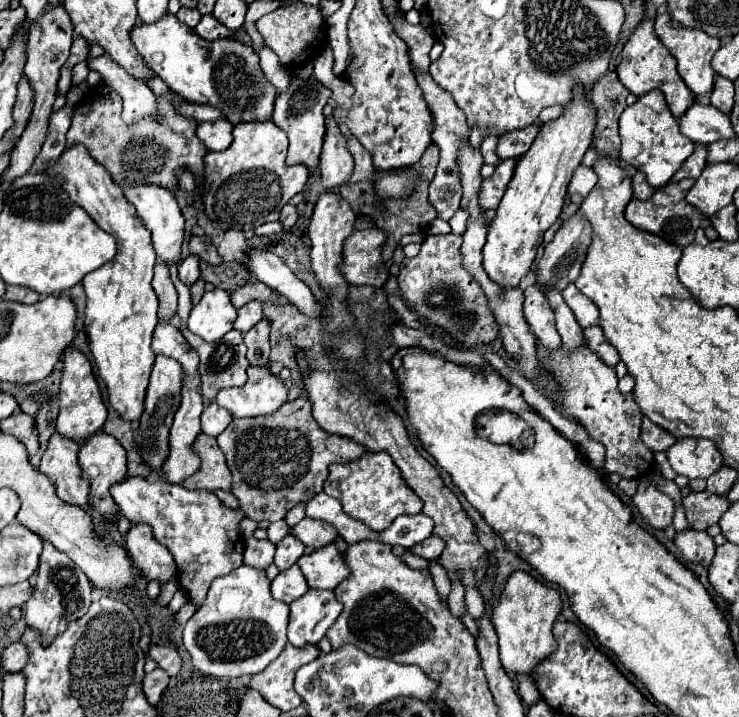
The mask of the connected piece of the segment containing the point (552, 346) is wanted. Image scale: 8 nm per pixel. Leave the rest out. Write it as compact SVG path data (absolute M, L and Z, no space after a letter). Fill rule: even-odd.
M528 286L524 290L524 296L524 316L530 332L536 336L540 346L544 346L546 350L556 350L560 346L560 338L554 326L554 312L546 296L536 286Z

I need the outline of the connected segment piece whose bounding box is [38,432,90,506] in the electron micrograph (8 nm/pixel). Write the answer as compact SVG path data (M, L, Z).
M56 432L48 442L38 470L54 480L60 500L74 506L88 506L90 482L82 478L82 470L76 460L78 450L78 442Z

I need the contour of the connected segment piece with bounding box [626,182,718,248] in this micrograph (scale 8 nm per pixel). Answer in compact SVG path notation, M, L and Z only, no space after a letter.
M670 182L670 184L662 186L662 188L658 188L654 192L654 196L650 200L644 200L644 202L632 198L630 204L626 206L626 220L630 220L636 228L652 232L656 236L662 236L666 242L672 242L672 244L676 244L680 248L688 246L694 240L694 232L698 228L704 228L704 232L706 232L706 236L710 240L718 238L716 230L712 228L712 222L700 210L696 210L694 206L690 206L686 202L686 192L682 190L682 184L684 182Z

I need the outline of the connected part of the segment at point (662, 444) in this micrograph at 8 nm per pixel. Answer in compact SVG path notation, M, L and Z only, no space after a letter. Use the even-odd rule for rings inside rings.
M644 418L642 420L642 442L654 452L662 452L662 450L668 450L676 442L676 438L670 432L656 426L654 422L650 422L648 418Z

